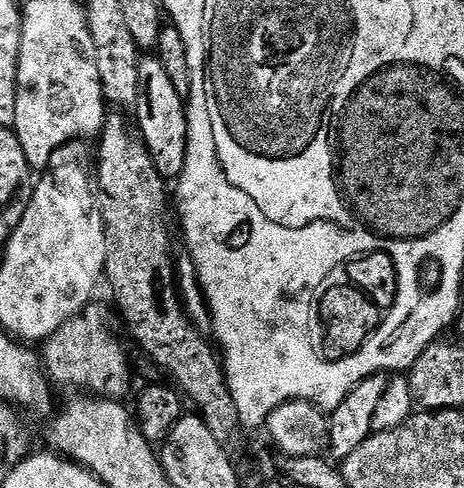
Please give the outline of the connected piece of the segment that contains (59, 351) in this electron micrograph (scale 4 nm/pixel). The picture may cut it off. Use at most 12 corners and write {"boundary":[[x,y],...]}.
{"boundary":[[90,302],[42,344],[54,388],[114,401],[129,363]]}

